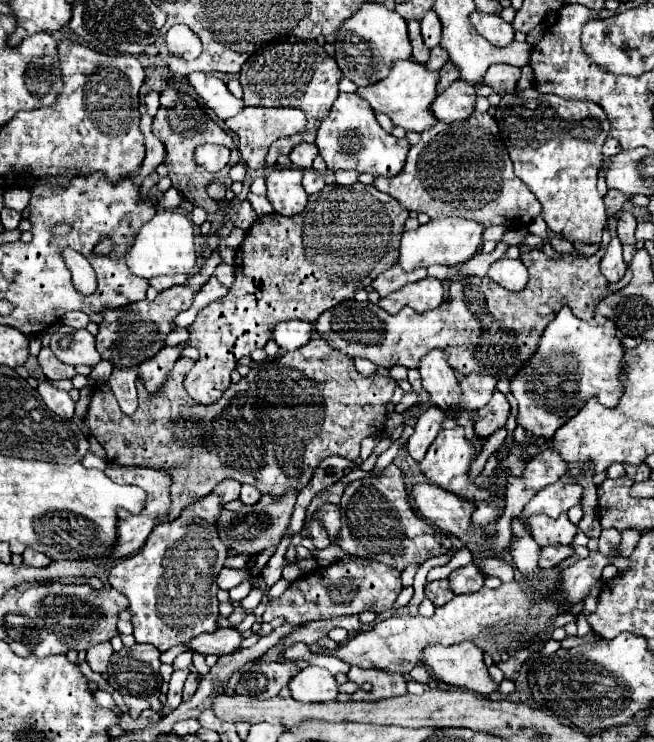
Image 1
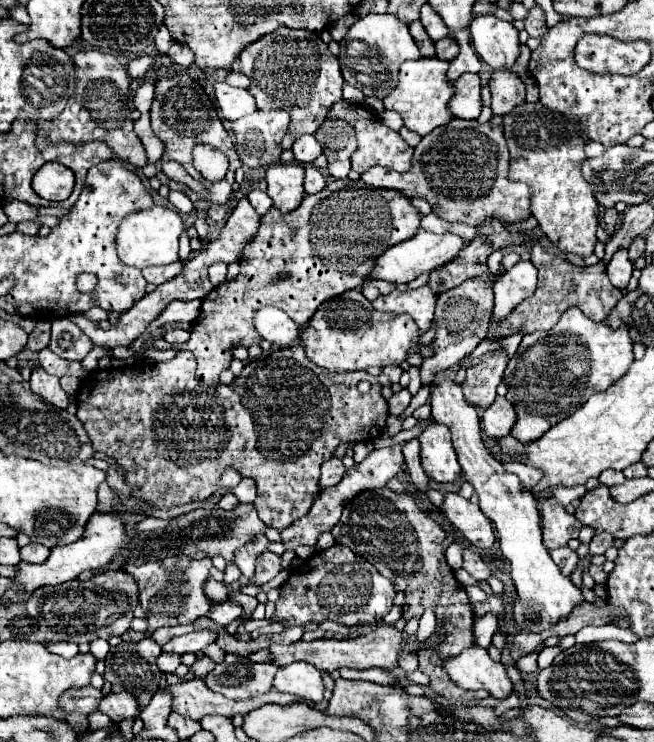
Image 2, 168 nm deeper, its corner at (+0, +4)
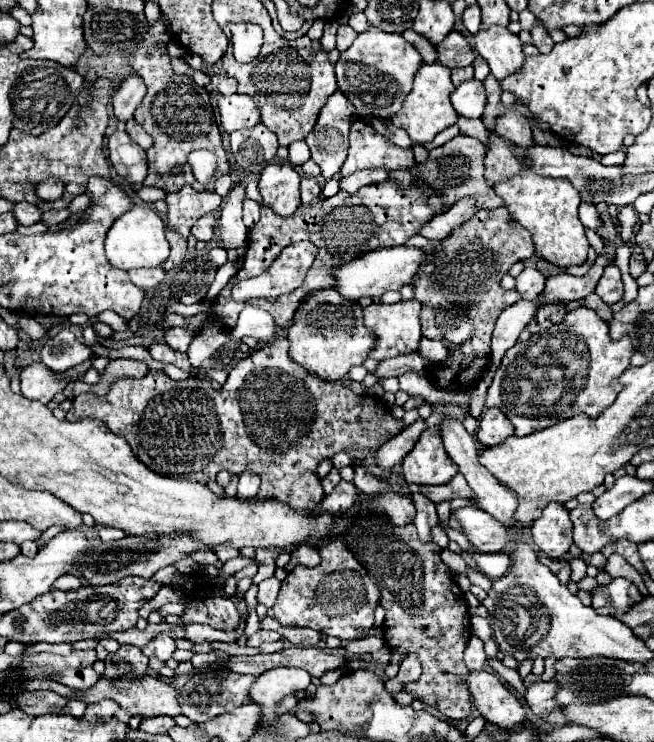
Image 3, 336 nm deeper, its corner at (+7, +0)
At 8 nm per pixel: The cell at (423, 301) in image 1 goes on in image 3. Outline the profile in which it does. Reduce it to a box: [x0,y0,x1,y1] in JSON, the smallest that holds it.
[363,300,421,360]

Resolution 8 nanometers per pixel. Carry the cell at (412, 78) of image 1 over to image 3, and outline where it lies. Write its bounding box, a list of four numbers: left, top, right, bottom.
[393,62,457,144]

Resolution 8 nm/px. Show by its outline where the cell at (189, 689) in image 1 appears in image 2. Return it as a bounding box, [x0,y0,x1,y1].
[190,656,214,678]

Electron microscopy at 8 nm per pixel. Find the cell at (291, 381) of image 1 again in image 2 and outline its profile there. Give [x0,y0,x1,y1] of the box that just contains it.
[76,346,388,530]

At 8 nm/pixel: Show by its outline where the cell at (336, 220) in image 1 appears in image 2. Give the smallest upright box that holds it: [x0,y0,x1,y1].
[164,180,420,386]

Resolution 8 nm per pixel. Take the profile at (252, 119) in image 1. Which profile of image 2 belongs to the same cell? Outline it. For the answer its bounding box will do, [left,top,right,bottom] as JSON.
[232,110,290,168]

